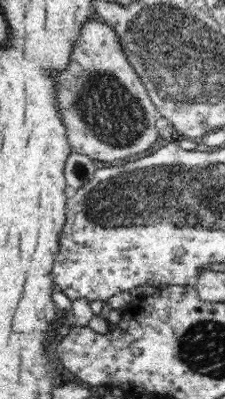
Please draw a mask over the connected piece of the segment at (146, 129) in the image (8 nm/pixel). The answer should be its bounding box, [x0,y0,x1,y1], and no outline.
[54,17,164,162]

